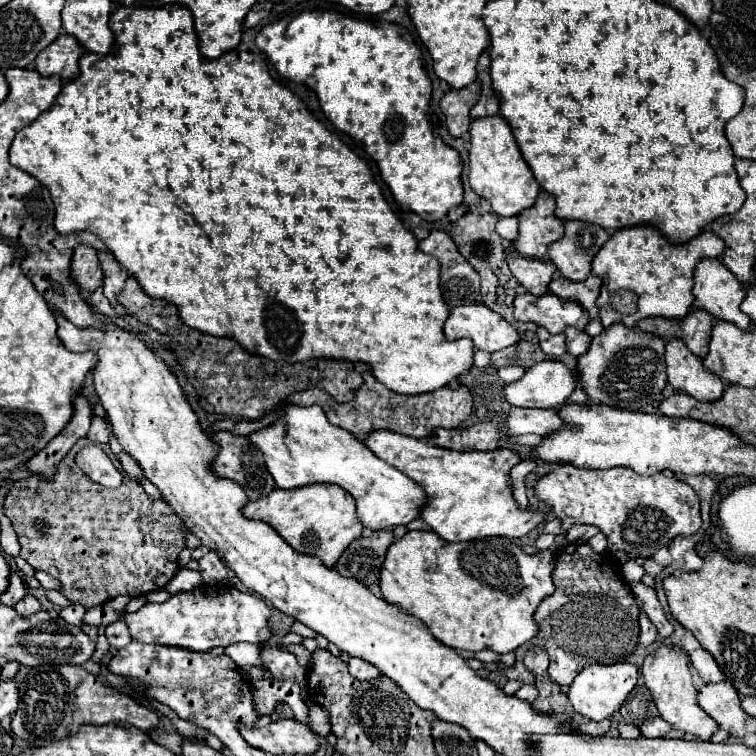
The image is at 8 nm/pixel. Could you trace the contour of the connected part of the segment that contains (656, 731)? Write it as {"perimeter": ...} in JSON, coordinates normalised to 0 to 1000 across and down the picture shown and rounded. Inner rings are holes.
{"perimeter":[[[866,948],[866,951],[856,951],[845,964],[851,975],[880,975],[890,962],[885,962],[885,956],[877,954],[874,948]]]}

